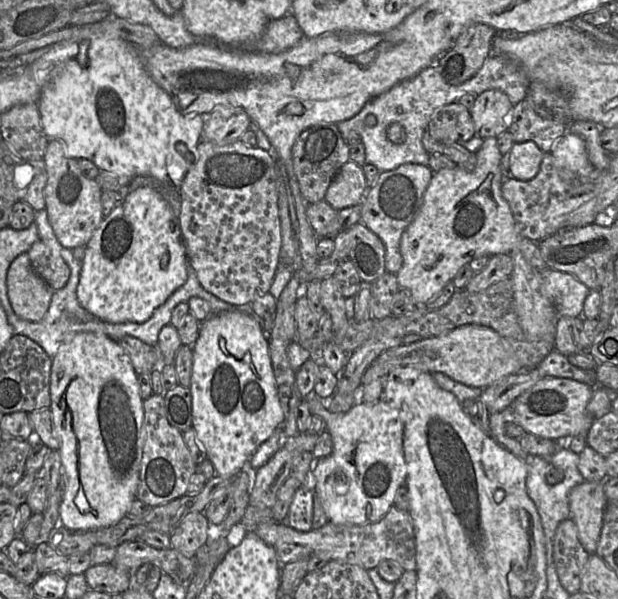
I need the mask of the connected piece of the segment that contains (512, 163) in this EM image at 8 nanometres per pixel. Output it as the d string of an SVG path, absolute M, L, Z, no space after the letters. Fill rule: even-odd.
M533 141L514 142L508 153L508 173L510 177L528 181L539 172L544 152Z

